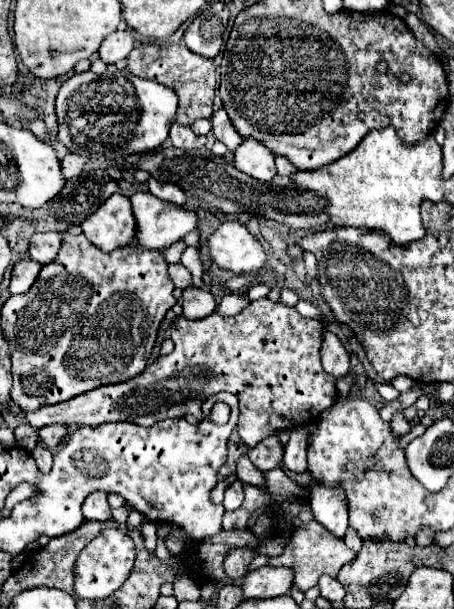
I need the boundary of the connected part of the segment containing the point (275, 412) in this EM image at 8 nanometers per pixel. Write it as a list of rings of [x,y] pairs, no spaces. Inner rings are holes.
[[[259,298],[251,302],[243,312],[237,316],[225,318],[219,312],[213,312],[211,316],[203,320],[187,320],[179,316],[173,322],[171,338],[175,342],[175,350],[169,356],[161,356],[157,362],[149,364],[145,372],[139,376],[113,384],[113,386],[101,386],[91,392],[79,394],[71,400],[65,400],[63,404],[47,404],[35,412],[23,412],[19,414],[25,418],[27,424],[33,428],[43,428],[51,424],[65,424],[65,426],[99,426],[103,422],[133,422],[141,426],[157,424],[165,418],[183,418],[185,414],[193,414],[201,420],[201,404],[217,392],[233,392],[239,398],[239,426],[237,434],[243,444],[253,448],[261,440],[265,440],[271,434],[283,432],[283,430],[295,430],[301,426],[315,426],[319,422],[319,416],[329,410],[337,400],[337,388],[335,380],[323,372],[321,360],[319,360],[319,344],[323,344],[323,326],[319,320],[303,318],[293,306],[287,306],[283,302],[273,302],[269,298]]]

